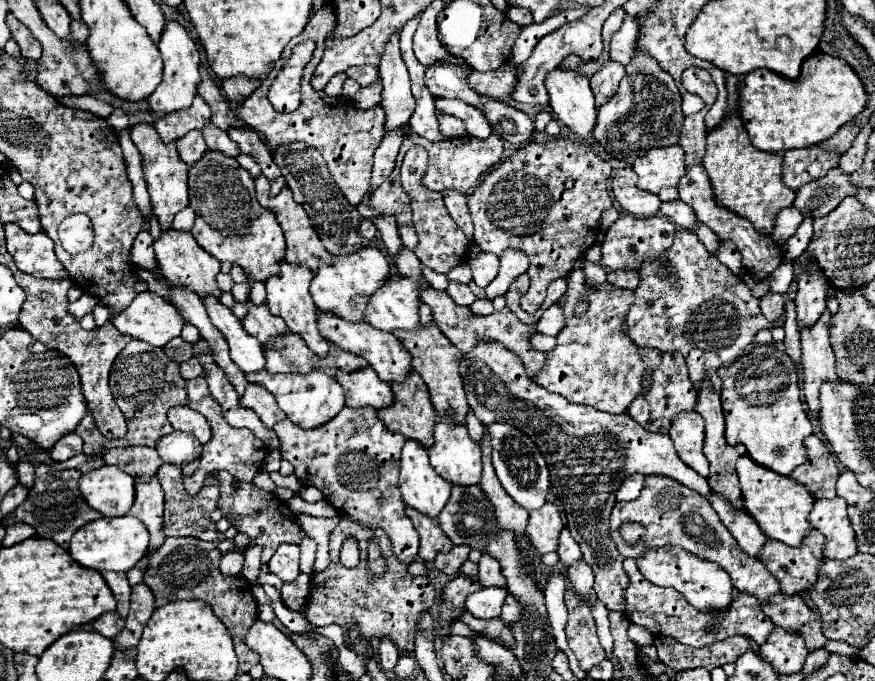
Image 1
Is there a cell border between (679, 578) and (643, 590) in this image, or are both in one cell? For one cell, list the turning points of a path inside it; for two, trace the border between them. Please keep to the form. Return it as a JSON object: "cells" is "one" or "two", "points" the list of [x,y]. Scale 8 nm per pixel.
{"cells":"two","points":[[636,559],[637,567],[647,581],[659,587],[673,588],[675,591],[679,591],[693,607],[696,607],[696,610],[709,612]]}

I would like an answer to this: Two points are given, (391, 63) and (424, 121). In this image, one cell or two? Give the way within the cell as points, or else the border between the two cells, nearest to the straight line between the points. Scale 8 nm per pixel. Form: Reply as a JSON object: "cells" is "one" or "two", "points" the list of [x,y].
{"cells":"two","points":[[400,34],[401,57],[409,72],[412,94],[416,101],[416,109],[415,112],[412,112],[410,120],[410,130]]}

